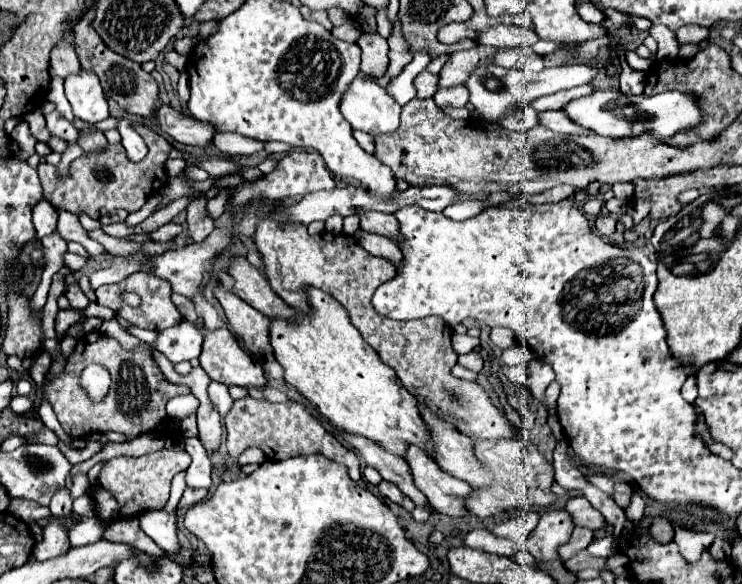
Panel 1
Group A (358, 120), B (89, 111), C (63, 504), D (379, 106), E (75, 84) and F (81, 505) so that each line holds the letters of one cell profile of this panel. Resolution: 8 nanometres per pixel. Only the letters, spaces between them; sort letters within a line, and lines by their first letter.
A D
B E
C
F

